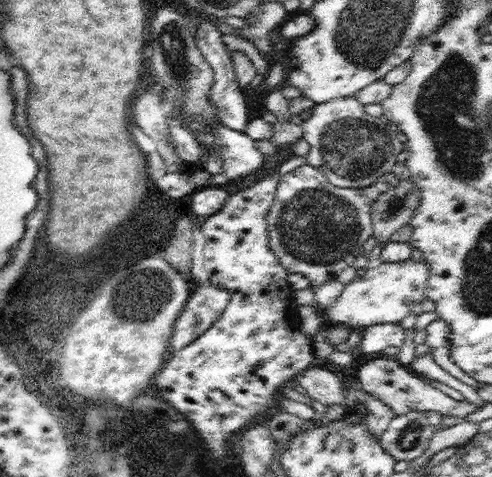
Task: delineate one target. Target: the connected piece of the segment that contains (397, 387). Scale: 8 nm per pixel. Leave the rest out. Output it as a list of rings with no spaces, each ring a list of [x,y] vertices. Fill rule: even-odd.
[[[379,356],[379,358],[367,360],[361,368],[357,368],[357,378],[359,378],[359,384],[365,392],[373,394],[377,400],[391,406],[391,410],[395,414],[407,414],[411,410],[421,410],[423,414],[425,412],[439,412],[441,416],[465,420],[475,410],[475,406],[471,406],[467,400],[463,400],[463,402],[453,400],[449,394],[431,386],[431,382],[427,382],[425,376],[415,372],[411,366],[401,366],[395,356],[391,356],[391,358]]]

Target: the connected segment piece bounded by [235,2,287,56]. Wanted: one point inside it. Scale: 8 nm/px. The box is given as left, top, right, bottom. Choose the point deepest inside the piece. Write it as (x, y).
(268, 16)

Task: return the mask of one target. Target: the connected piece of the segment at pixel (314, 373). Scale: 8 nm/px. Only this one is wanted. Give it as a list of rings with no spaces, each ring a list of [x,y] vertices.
[[[309,364],[305,370],[301,370],[297,376],[293,376],[291,382],[305,388],[307,396],[319,400],[323,406],[339,404],[339,406],[347,408],[343,402],[343,394],[341,394],[343,386],[337,380],[337,376],[329,370],[323,370],[315,364]]]

